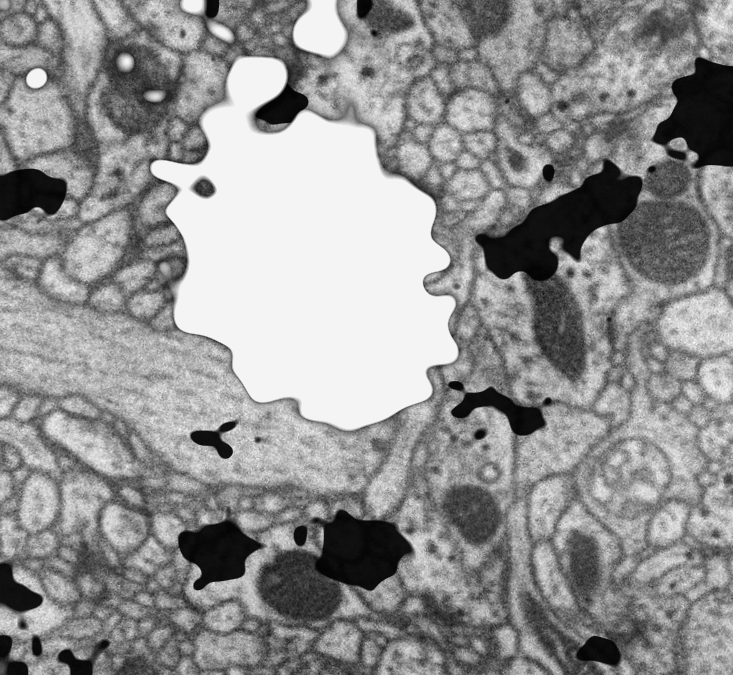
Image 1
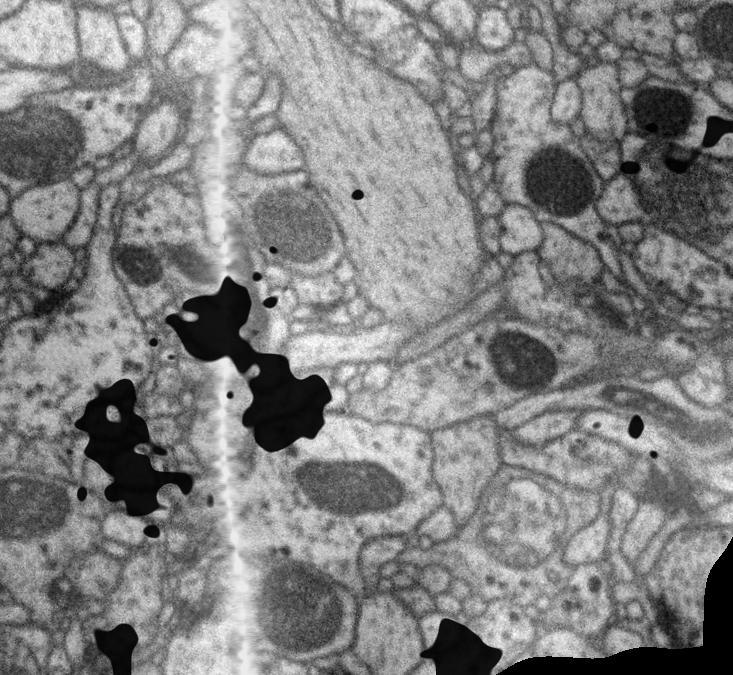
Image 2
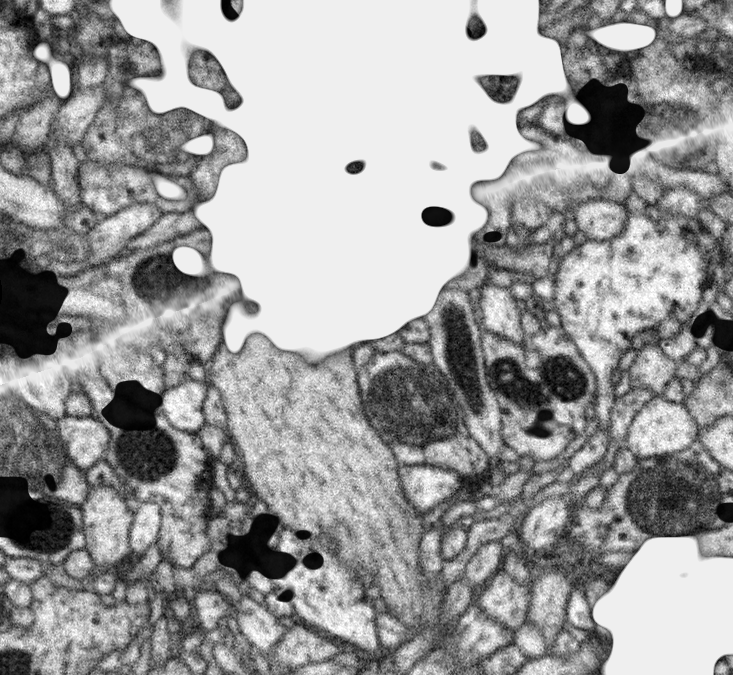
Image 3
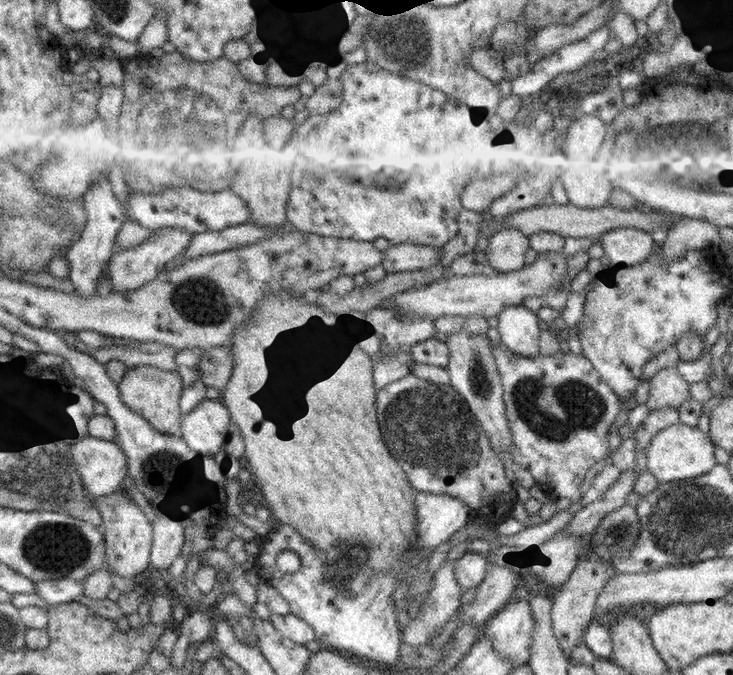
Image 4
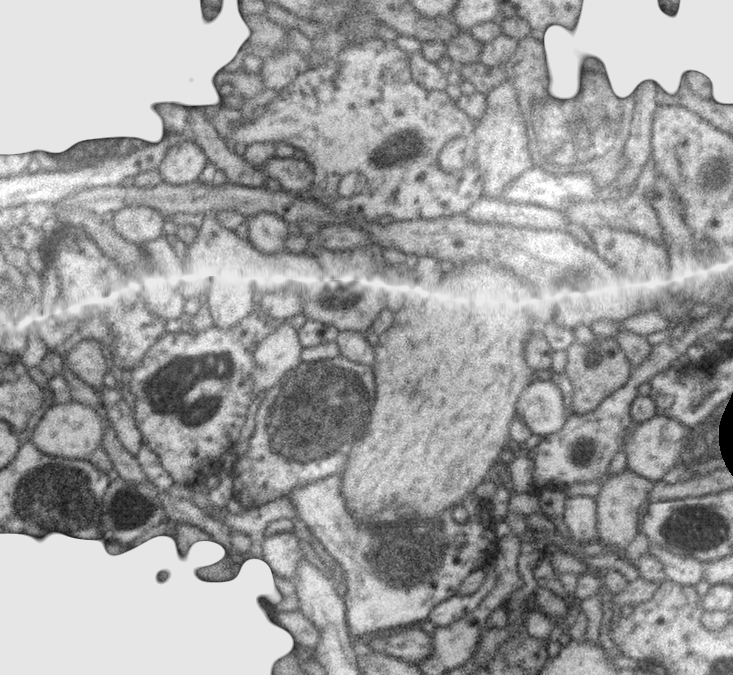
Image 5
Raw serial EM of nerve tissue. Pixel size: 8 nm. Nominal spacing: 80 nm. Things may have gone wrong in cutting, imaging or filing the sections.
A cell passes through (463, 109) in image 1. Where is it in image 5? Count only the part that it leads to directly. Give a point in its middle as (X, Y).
(182, 164)

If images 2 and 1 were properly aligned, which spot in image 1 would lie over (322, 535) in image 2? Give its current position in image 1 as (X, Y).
(597, 278)

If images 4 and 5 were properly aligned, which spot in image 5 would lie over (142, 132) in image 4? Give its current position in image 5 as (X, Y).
(613, 109)

